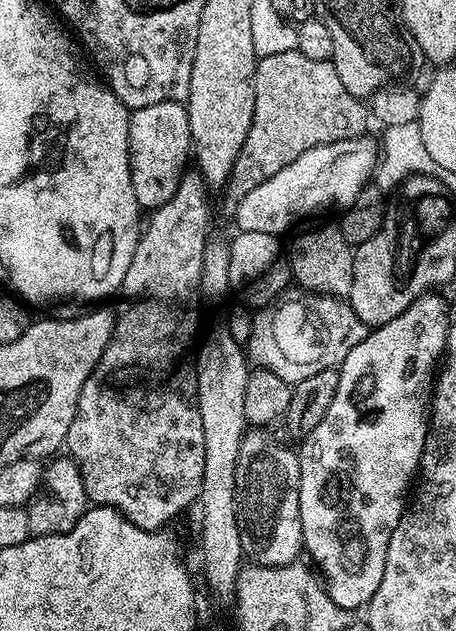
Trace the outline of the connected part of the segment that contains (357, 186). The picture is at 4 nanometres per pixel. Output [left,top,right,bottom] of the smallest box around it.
[235,134,378,238]

